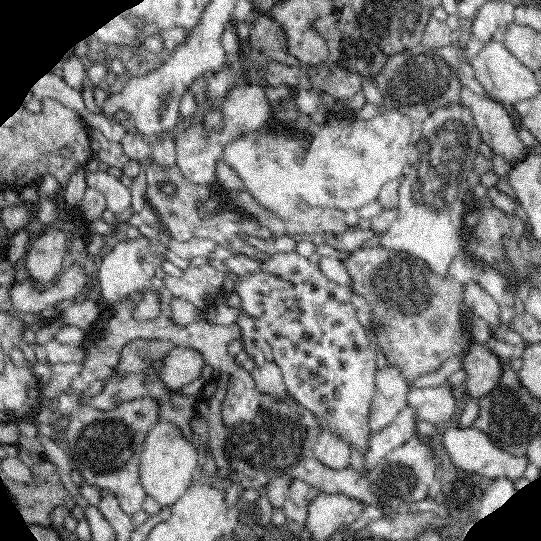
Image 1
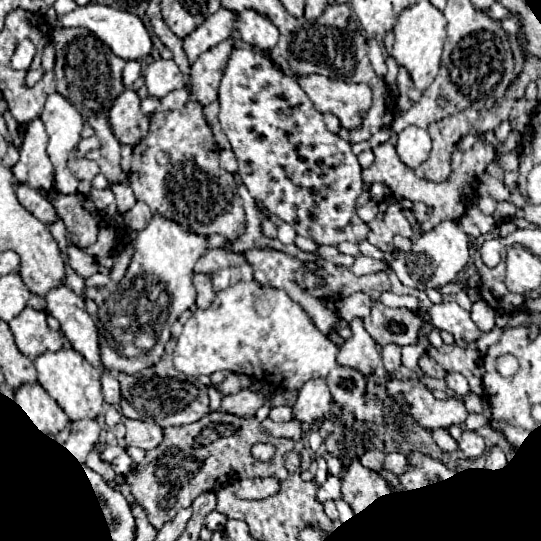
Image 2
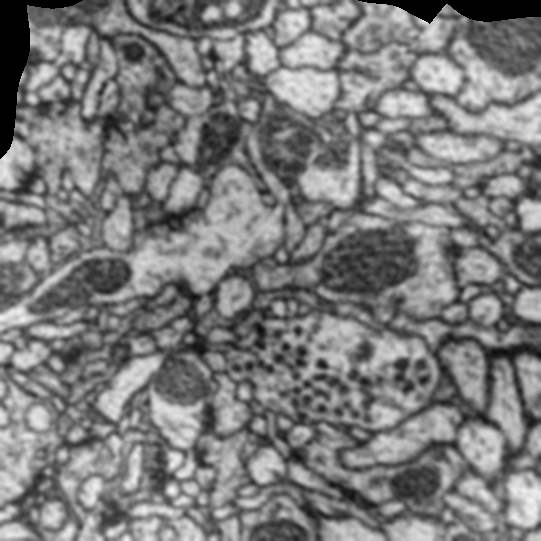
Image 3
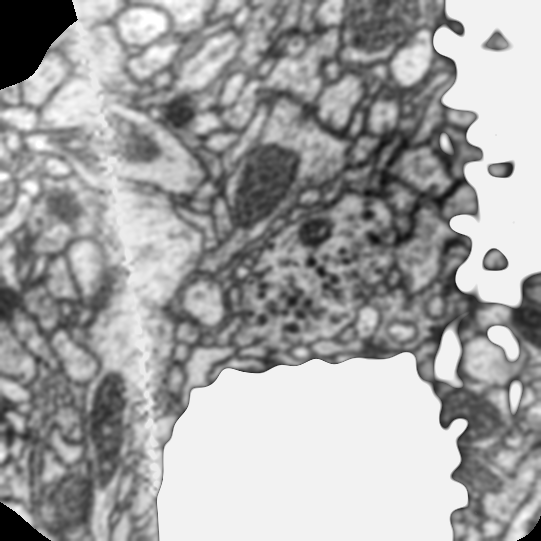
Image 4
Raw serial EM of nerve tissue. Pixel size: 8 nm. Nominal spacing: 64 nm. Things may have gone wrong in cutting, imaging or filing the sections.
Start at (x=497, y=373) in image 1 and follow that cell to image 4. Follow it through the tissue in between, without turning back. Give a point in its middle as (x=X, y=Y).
(x=339, y=103)

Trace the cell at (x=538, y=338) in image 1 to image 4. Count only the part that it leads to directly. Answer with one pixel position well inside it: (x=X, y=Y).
(x=301, y=74)

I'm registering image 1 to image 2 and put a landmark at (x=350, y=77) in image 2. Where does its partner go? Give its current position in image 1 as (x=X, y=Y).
(x=238, y=438)

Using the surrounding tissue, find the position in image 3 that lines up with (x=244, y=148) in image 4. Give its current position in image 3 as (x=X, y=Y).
(x=393, y=215)

